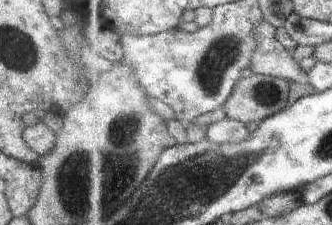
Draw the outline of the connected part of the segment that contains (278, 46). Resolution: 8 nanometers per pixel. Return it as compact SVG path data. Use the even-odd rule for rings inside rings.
M262 22L256 34L260 36L260 48L254 54L253 64L250 64L255 74L286 78L292 84L309 83L309 72L292 56L292 51L278 40L276 26Z

